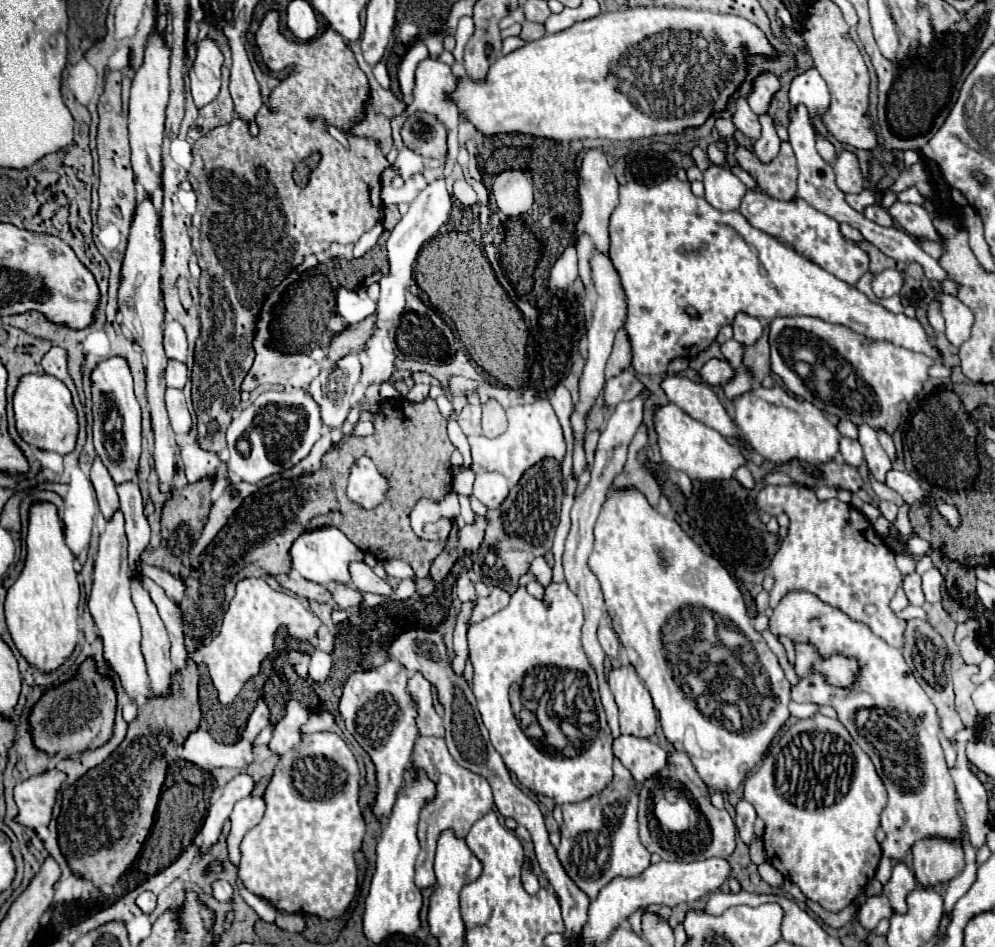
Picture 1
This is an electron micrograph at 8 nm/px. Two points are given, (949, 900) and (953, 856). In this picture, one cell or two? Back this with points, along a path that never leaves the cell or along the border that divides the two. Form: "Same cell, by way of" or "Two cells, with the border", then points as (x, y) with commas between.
Two cells, with the border (944, 886), (965, 868), (966, 861), (960, 842)

